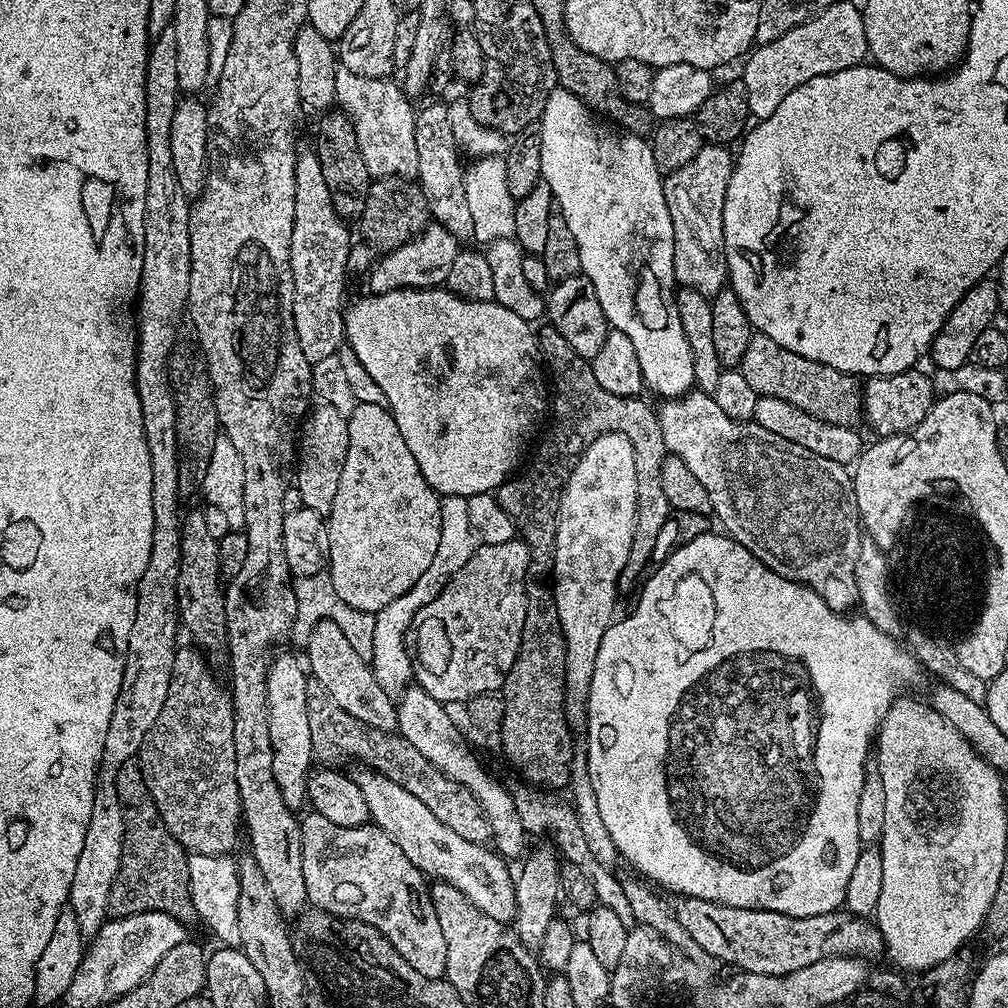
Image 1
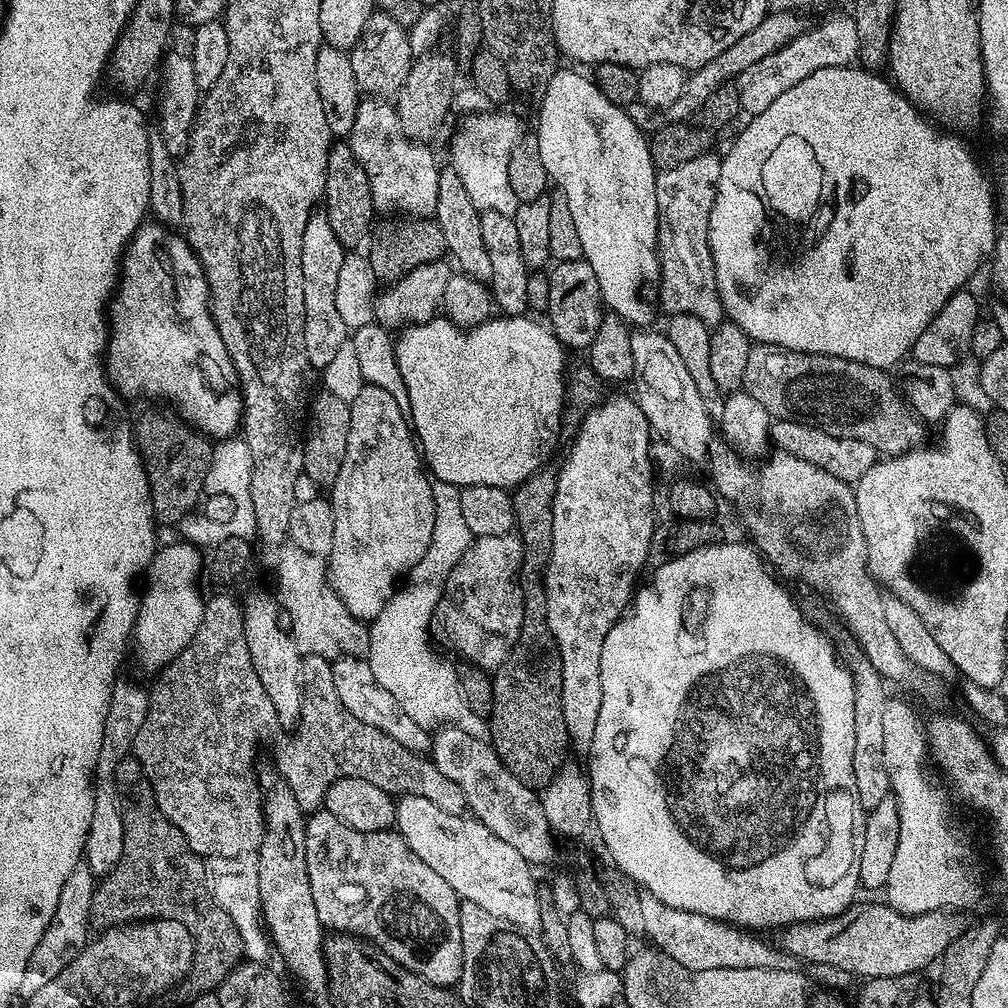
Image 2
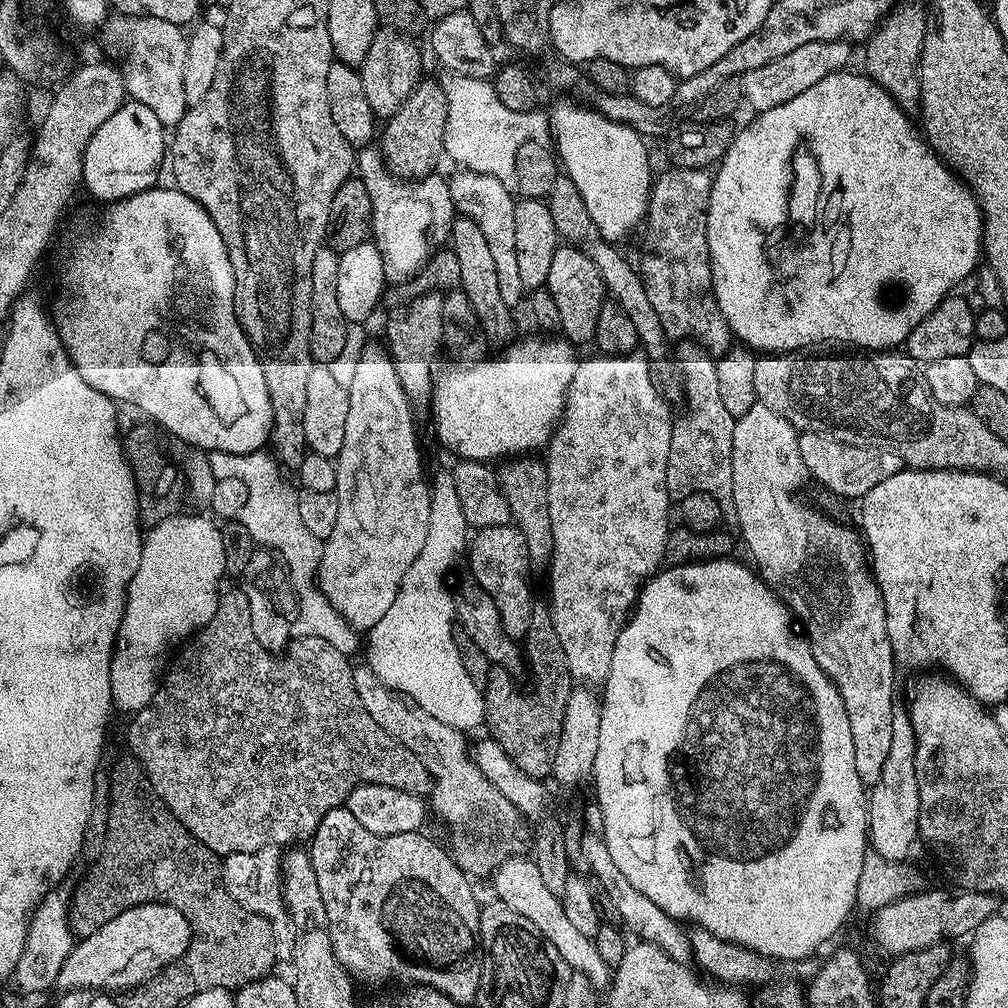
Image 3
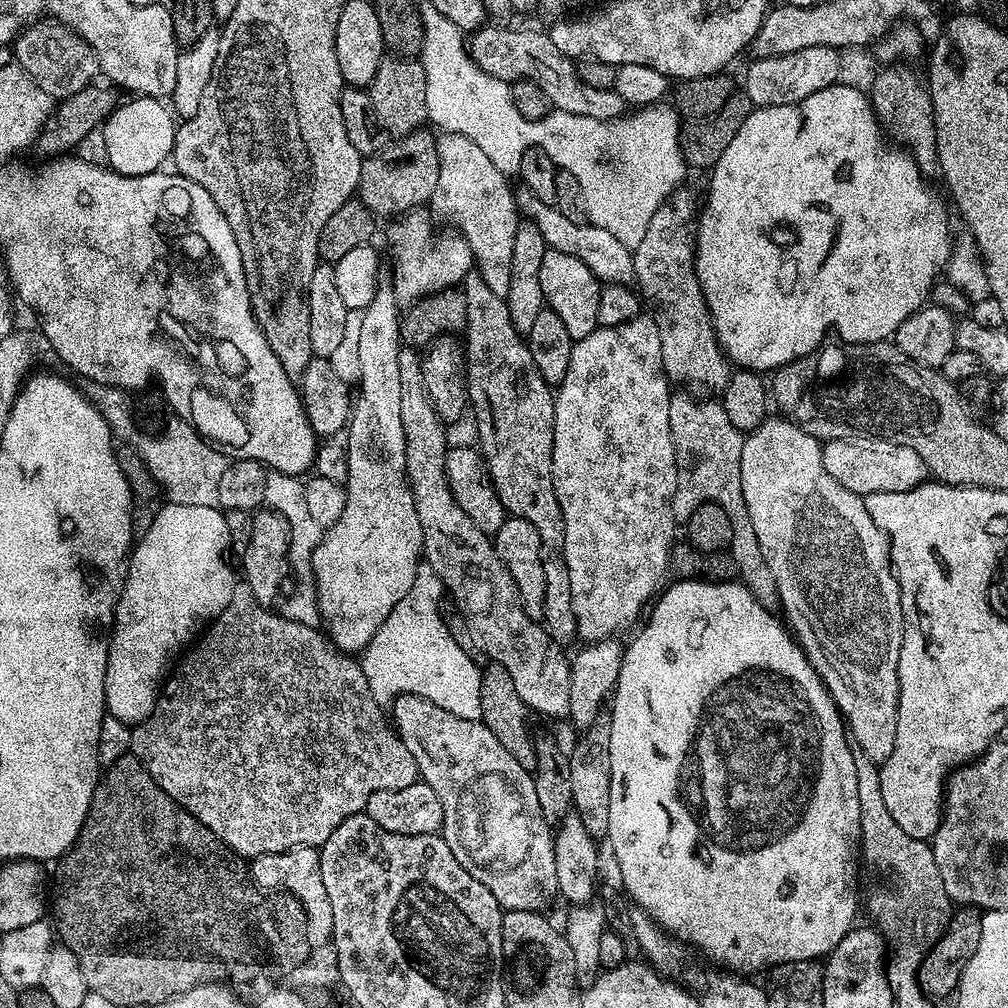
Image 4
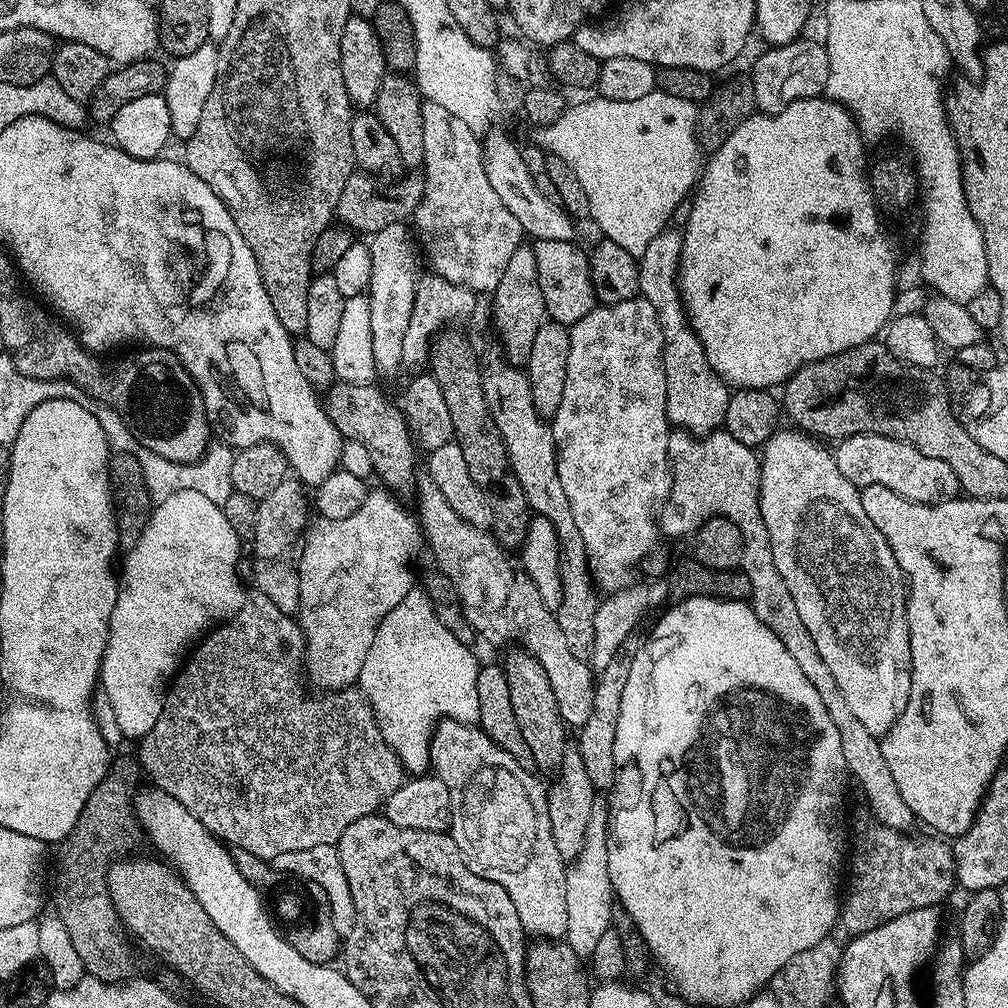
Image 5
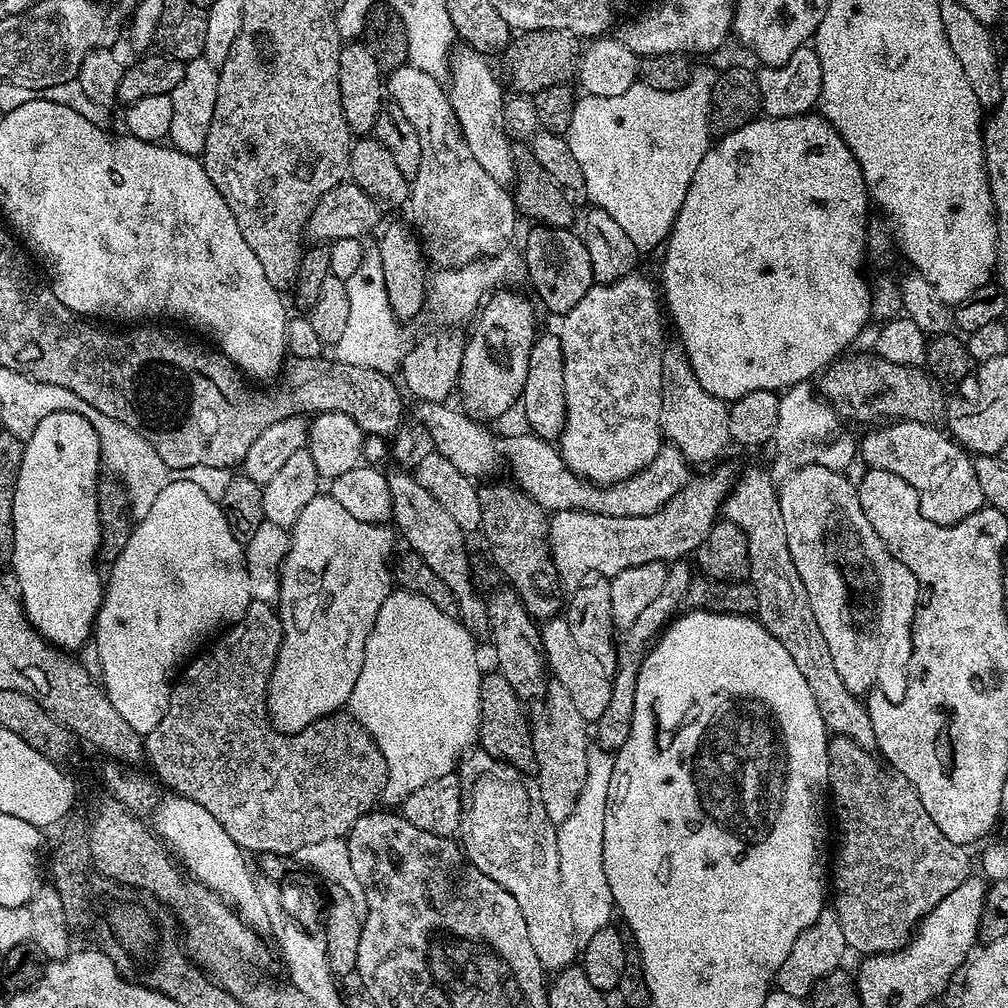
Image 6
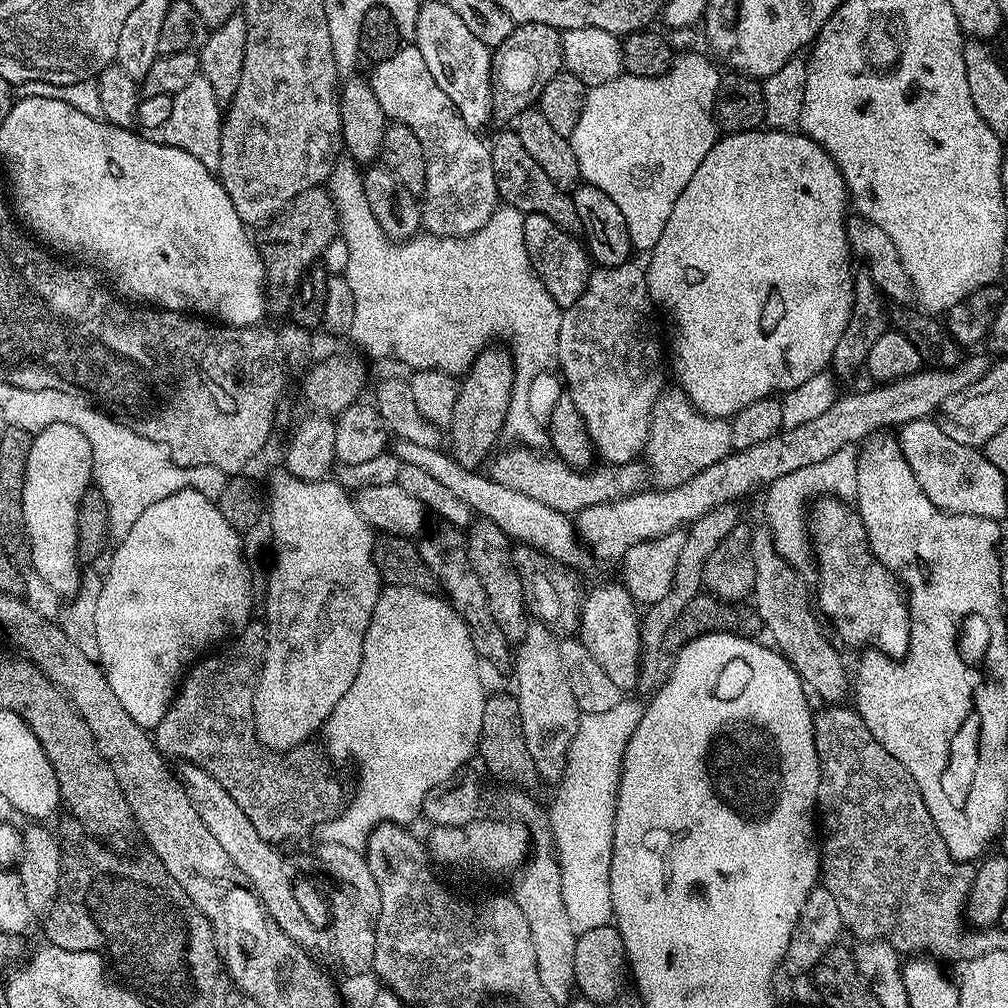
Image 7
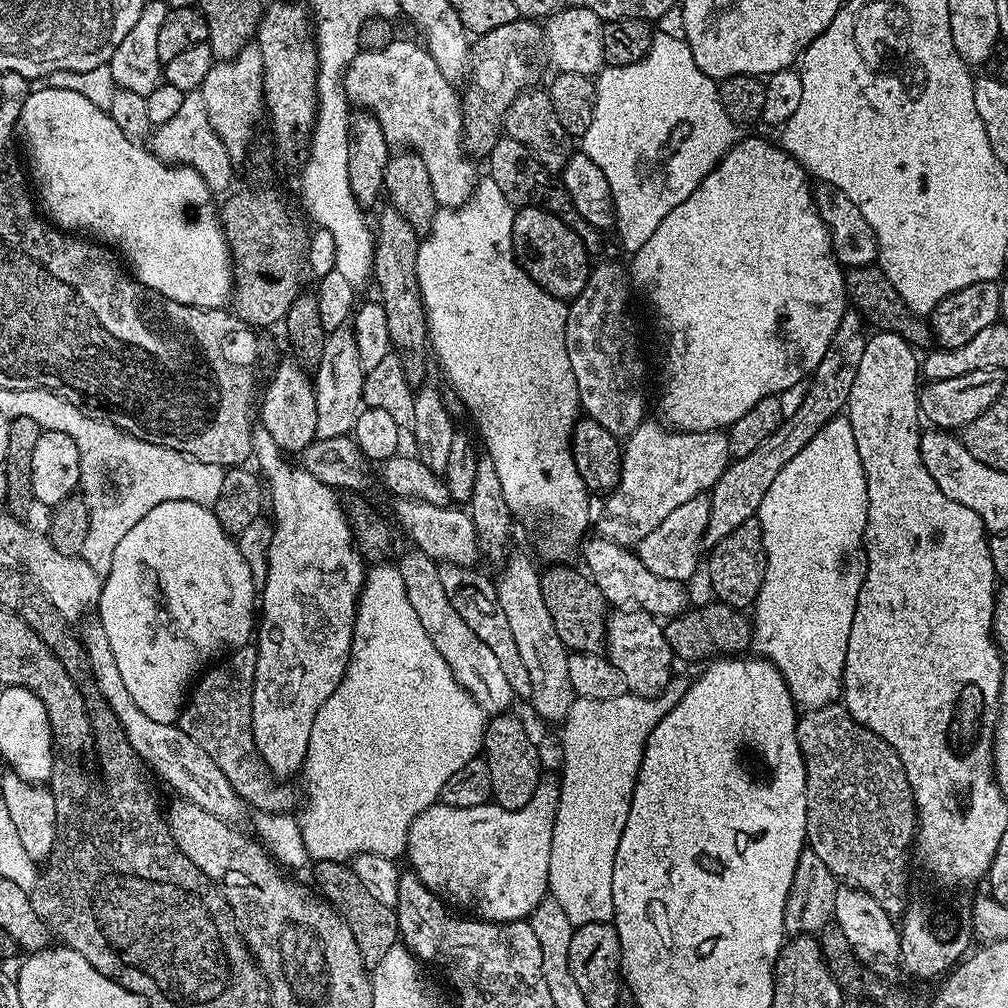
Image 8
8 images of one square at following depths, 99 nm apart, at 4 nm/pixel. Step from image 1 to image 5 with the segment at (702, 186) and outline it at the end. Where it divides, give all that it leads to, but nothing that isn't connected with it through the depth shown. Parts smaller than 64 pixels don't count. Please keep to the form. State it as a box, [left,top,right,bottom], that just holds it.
[638,230,730,436]

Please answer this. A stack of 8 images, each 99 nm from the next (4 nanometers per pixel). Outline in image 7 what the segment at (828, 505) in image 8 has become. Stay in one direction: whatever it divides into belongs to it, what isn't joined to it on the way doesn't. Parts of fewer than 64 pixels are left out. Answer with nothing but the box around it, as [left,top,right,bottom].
[764,446,858,566]

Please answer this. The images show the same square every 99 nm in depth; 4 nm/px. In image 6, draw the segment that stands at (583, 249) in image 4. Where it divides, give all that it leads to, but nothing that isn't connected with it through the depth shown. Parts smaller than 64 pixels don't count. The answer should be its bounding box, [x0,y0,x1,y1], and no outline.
[446,46,516,186]

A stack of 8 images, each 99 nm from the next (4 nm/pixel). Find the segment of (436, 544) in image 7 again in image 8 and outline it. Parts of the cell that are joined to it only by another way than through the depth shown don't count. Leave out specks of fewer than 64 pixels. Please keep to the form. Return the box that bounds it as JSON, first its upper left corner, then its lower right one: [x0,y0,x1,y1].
[438,564,530,697]

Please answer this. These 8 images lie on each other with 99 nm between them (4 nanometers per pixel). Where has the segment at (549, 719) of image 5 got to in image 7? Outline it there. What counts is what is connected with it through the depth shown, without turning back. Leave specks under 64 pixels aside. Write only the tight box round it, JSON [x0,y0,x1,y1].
[466,522,529,642]

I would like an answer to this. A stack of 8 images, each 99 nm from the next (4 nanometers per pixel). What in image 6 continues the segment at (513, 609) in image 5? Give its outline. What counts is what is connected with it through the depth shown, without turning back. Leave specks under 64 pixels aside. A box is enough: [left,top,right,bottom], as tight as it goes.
[540,618,612,722]

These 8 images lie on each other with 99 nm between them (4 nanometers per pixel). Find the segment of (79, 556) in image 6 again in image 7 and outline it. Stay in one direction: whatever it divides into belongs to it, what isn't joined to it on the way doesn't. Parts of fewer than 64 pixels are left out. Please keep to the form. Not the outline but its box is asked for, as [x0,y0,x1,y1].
[22,422,92,594]

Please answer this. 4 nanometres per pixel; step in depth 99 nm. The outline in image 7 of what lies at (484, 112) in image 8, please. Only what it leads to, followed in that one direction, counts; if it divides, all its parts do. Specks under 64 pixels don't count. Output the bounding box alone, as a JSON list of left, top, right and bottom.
[492,23,563,123]

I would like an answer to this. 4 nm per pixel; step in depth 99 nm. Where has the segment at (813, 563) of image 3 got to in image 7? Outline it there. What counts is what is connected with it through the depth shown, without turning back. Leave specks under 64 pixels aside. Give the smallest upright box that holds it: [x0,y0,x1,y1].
[806,498,910,658]

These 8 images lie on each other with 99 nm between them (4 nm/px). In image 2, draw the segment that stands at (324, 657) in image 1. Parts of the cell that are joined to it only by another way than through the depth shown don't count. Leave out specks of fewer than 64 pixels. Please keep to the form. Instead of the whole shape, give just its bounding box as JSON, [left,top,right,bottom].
[331,656,430,753]

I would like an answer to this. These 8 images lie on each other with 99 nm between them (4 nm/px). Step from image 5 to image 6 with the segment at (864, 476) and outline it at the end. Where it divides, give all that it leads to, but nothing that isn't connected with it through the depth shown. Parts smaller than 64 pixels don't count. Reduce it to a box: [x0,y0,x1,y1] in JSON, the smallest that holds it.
[858,418,986,525]

